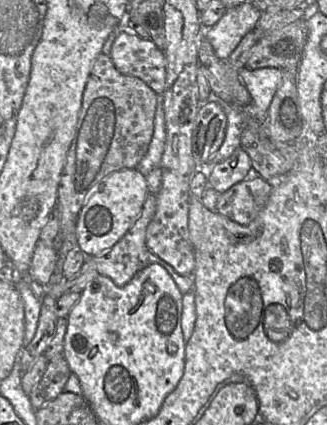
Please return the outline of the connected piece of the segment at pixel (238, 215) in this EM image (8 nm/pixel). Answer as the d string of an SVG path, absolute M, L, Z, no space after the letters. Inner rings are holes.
M252 174L221 193L215 211L239 224L247 225L263 210L272 190L271 181Z

